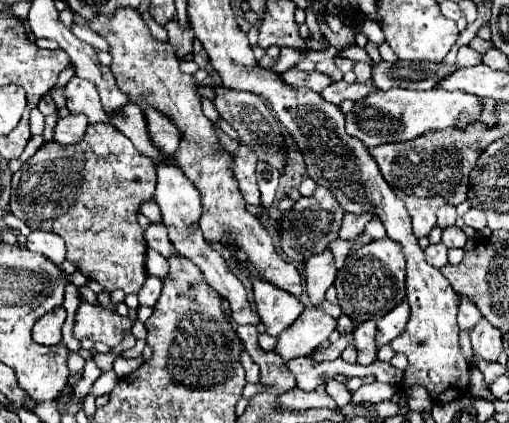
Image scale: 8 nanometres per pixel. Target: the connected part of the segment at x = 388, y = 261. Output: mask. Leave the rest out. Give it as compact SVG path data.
M391 238L371 240L353 252L349 262L351 266L343 266L337 272L335 286L339 306L353 322L361 324L365 320L377 320L405 298L405 256L399 242Z

